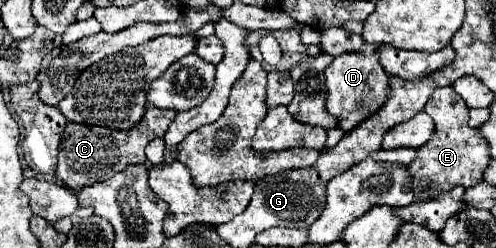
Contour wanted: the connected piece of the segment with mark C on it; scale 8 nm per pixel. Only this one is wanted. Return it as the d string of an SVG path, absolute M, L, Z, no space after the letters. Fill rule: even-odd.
M150 107L144 119L132 131L114 131L106 127L88 127L82 123L68 123L64 129L64 137L60 141L58 151L58 167L56 175L66 183L70 189L82 189L86 185L94 185L98 181L106 181L114 177L118 171L126 169L128 165L146 163L144 147L156 139L164 137L168 125L174 121L176 113L172 109L158 109Z

